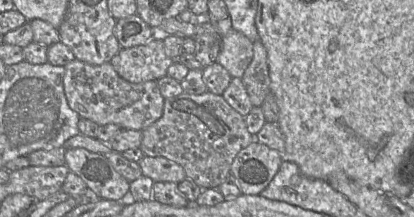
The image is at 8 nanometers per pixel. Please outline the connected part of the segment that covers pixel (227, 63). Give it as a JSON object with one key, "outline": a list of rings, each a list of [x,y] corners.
{"outline":[[[230,30],[222,37],[217,62],[231,77],[242,78],[253,58],[253,42],[240,32]]]}

